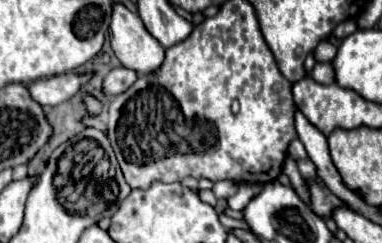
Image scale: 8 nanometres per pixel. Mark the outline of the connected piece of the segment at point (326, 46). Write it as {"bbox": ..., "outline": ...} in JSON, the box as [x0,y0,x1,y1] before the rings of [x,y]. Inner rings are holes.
{"bbox":[315,40,337,62],"outline":[[[323,40],[323,42],[315,48],[315,60],[317,60],[317,62],[331,62],[335,54],[337,54],[337,48],[335,48],[329,40]]]}

